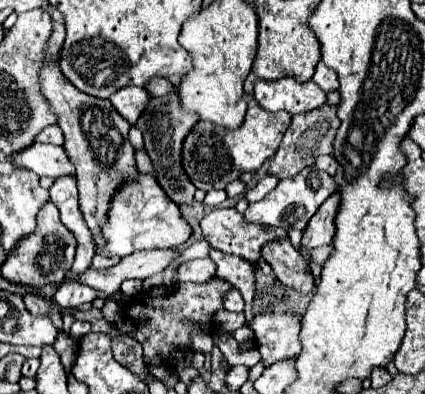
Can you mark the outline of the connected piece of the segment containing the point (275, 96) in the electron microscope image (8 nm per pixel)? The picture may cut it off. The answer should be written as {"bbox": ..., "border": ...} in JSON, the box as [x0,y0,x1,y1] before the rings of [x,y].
{"bbox":[254,77,326,115],"border":[[[282,77],[276,81],[258,79],[254,85],[254,99],[266,111],[288,111],[292,115],[304,113],[326,103],[326,93],[314,81],[300,83],[296,77]]]}

